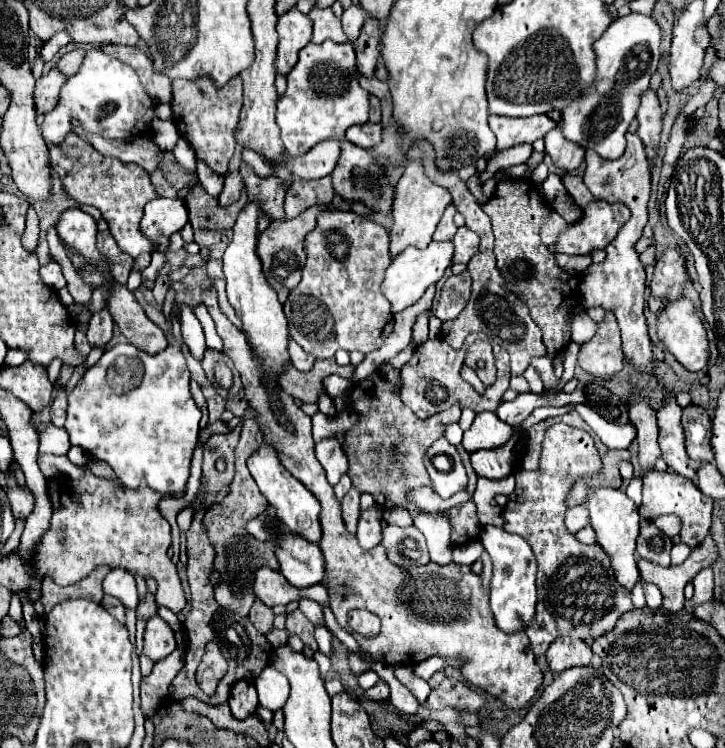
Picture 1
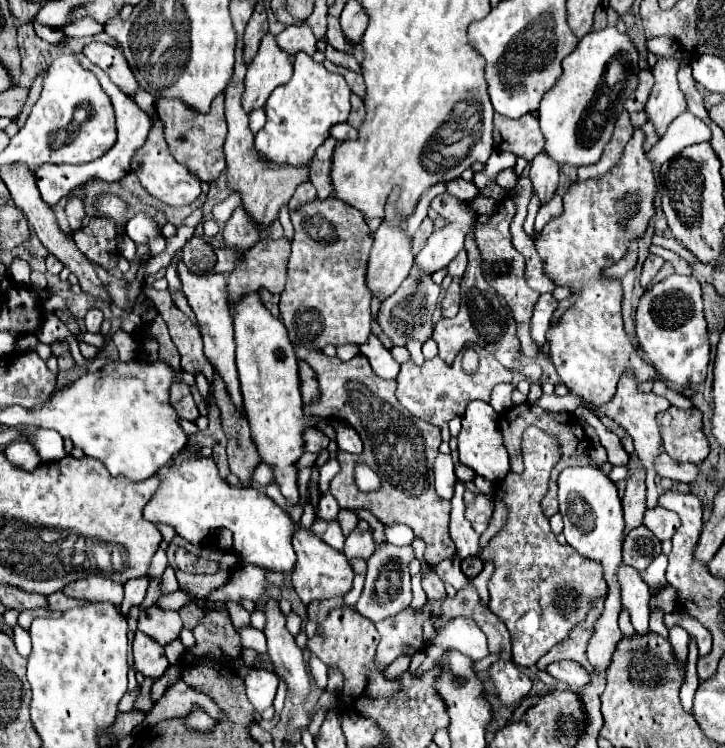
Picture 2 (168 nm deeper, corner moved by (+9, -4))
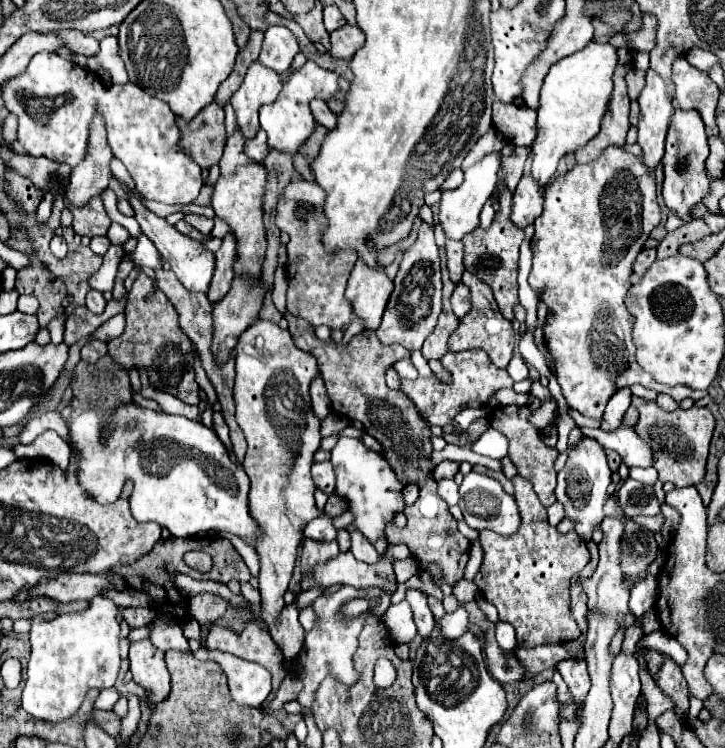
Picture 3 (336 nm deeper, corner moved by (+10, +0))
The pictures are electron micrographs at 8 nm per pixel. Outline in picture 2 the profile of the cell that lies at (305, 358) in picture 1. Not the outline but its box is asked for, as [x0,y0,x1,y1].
[298,360,318,402]

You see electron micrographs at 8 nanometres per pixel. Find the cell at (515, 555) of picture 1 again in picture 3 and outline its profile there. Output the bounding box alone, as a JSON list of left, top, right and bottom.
[459,470,521,536]

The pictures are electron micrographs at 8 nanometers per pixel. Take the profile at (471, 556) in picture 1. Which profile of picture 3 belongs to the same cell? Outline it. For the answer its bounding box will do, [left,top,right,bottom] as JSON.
[383,600,417,644]

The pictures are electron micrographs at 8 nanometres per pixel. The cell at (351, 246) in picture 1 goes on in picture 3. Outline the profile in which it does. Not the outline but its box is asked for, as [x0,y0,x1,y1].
[275,178,357,328]

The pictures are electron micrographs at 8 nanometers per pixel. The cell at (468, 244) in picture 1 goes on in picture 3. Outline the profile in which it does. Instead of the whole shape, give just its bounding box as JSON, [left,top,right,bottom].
[445,238,465,284]

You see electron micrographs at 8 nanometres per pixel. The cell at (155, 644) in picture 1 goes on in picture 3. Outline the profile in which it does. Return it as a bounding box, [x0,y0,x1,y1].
[129,640,171,708]

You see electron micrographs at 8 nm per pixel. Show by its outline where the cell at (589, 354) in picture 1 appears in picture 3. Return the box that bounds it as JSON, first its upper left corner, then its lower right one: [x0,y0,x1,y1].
[529,146,708,418]

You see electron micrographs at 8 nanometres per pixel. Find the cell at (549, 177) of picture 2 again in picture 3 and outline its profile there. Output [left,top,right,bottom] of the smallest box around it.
[511,176,543,228]

